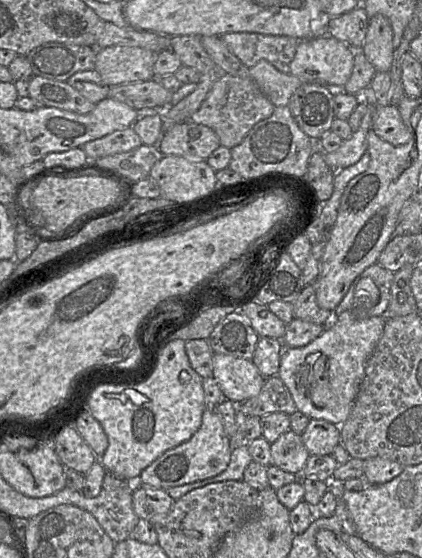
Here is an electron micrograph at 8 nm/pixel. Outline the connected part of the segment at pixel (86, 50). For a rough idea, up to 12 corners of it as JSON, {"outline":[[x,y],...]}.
{"outline":[[49,42],[26,58],[34,76],[67,81],[95,69],[91,46]]}

